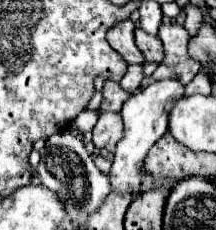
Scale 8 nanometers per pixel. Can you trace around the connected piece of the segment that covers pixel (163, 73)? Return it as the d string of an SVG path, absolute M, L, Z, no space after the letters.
M170 22L160 26L158 38L164 42L164 60L160 62L152 78L154 80L176 78L182 84L188 84L200 72L198 60L190 60L188 56L190 34L186 32L184 26Z

